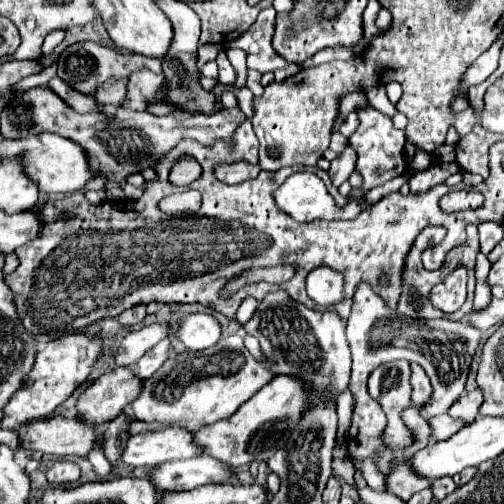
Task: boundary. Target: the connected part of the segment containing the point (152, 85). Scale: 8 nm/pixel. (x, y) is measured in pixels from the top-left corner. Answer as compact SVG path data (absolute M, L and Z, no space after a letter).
M139 68L129 76L127 94L123 101L124 108L131 110L145 110L147 106L143 104L143 98L157 98L155 92L161 88L163 76L151 72L149 68Z

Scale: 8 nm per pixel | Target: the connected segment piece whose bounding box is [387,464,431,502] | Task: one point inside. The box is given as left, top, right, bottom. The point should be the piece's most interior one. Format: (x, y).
(402, 482)

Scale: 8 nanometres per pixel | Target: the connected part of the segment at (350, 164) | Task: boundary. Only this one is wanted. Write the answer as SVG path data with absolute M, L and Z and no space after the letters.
M347 144L345 150L343 150L335 160L331 160L329 176L331 176L333 186L339 188L339 186L351 176L351 172L355 170L355 162L357 162L357 154L355 154L353 148L349 148L349 144Z

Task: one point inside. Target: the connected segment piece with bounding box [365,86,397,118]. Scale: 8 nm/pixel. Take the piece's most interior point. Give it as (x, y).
(376, 96)

